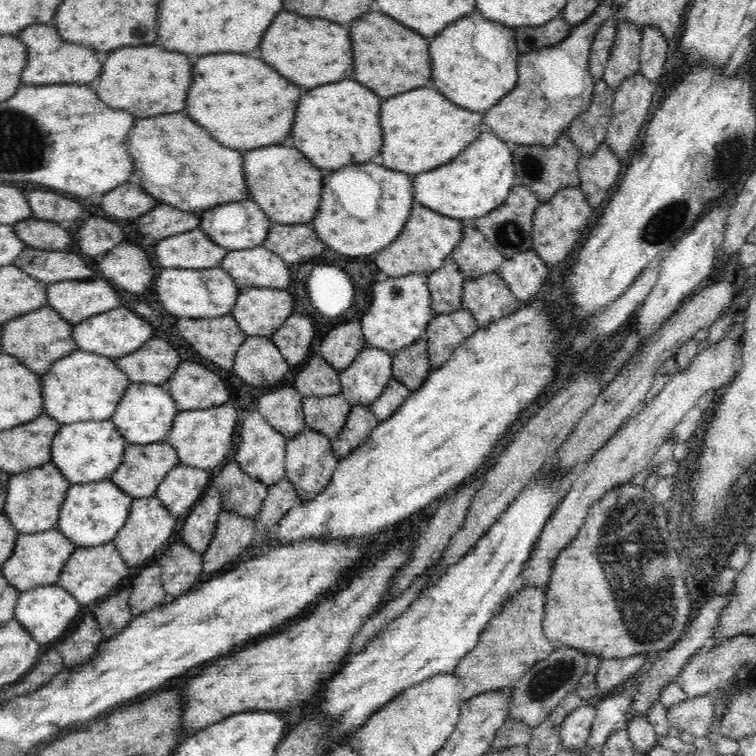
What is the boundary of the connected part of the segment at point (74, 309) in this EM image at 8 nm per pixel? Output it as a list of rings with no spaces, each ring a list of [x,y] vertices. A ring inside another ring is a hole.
[[[102,279],[48,283],[48,304],[73,325],[122,304],[118,288]]]

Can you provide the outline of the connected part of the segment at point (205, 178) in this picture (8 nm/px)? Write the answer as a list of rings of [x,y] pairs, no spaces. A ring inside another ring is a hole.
[[[162,114],[154,118],[142,118],[134,124],[134,128],[128,132],[126,148],[134,158],[136,172],[132,176],[132,182],[136,182],[152,194],[154,199],[164,204],[170,204],[183,211],[201,212],[214,206],[223,205],[228,202],[250,199],[250,191],[246,185],[246,174],[244,174],[244,156],[236,150],[220,146],[208,130],[196,126],[188,116],[184,114]]]

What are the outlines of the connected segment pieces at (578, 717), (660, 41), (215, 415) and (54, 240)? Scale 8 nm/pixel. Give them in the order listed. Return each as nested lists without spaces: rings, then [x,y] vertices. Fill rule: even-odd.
[[[584,703],[564,718],[564,722],[560,726],[560,736],[565,748],[570,750],[583,748],[586,741],[590,738],[596,712],[596,706]]]
[[[642,26],[640,52],[641,73],[655,85],[664,72],[668,43],[664,35],[655,26]]]
[[[227,403],[210,409],[180,411],[164,442],[176,450],[181,465],[209,471],[226,462],[232,454],[236,430],[238,410]]]
[[[34,217],[21,220],[13,227],[28,247],[40,250],[65,251],[74,238],[65,225]]]

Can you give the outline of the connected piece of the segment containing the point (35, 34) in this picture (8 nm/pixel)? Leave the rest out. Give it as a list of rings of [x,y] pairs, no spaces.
[[[28,26],[26,30],[20,31],[18,35],[14,35],[14,38],[28,48],[28,64],[20,76],[20,81],[24,84],[81,83],[88,85],[92,80],[100,78],[102,62],[98,60],[92,48],[64,42],[54,26]]]

